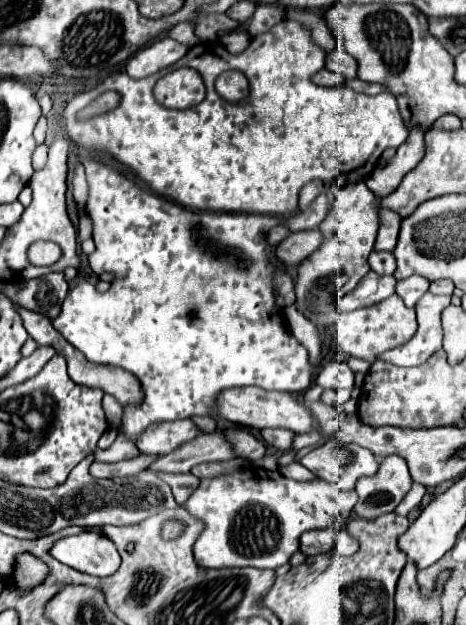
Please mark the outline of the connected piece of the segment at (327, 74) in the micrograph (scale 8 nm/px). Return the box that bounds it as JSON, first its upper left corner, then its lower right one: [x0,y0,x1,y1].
[312,69,346,87]

